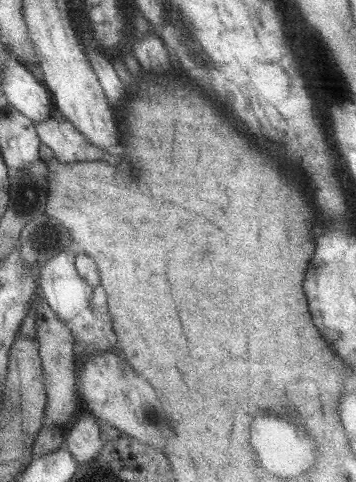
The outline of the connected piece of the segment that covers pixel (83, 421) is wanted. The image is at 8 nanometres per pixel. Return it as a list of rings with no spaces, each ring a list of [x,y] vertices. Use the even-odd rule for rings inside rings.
[[[85,406],[77,413],[75,423],[66,429],[64,447],[79,466],[99,457],[103,447],[100,421]]]

